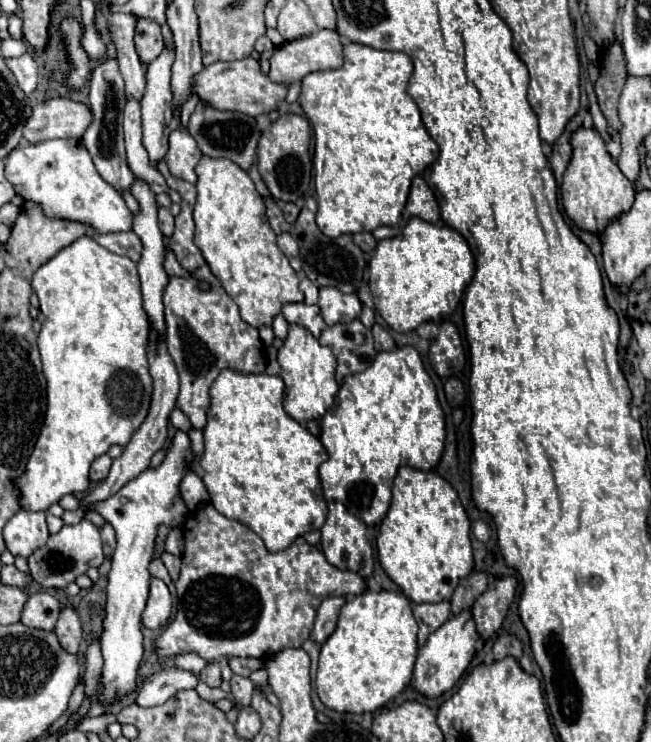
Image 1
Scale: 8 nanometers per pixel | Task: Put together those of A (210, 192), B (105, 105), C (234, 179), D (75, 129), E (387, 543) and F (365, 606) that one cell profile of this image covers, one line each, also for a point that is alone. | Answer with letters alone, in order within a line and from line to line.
A C
B
D
E
F

